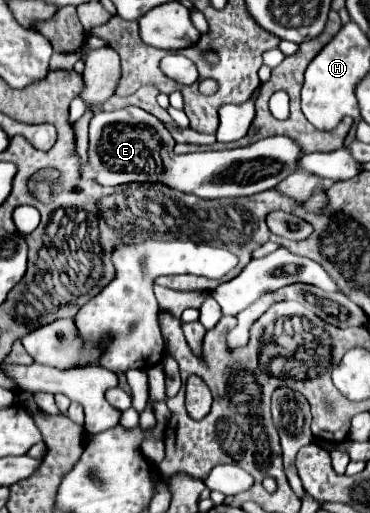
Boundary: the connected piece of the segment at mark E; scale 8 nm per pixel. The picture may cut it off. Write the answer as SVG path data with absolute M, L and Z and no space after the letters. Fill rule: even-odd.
M126 107L112 113L98 111L90 121L88 163L94 171L94 181L100 185L122 185L134 181L164 183L166 187L198 195L200 199L254 195L272 189L284 177L294 173L298 155L300 147L284 135L274 135L240 149L176 155L174 139L168 129L154 115L138 107Z

